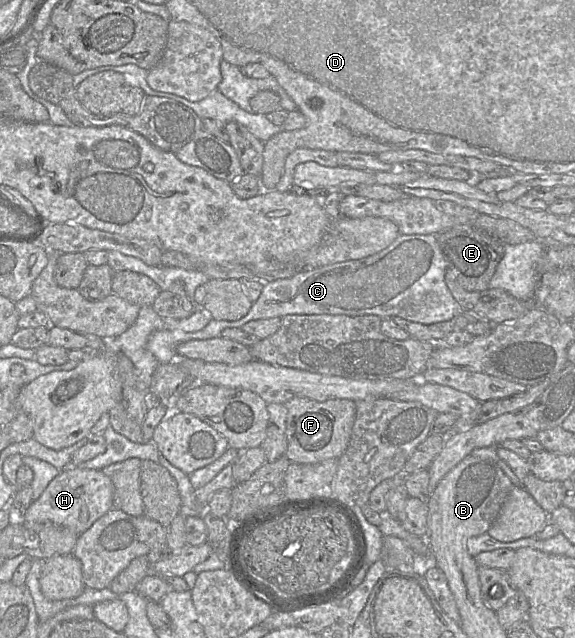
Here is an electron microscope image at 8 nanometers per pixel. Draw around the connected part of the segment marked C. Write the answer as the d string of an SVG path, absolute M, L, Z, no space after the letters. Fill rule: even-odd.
M400 234L387 248L357 260L348 260L298 271L289 278L265 282L259 298L252 303L249 312L239 320L225 321L211 319L206 327L197 332L181 330L160 330L154 332L147 343L148 350L160 364L177 359L176 348L190 340L205 340L220 337L227 328L241 328L244 324L258 319L268 319L286 315L376 315L382 319L398 316L421 324L434 324L451 320L459 313L459 305L445 283L447 263L434 234Z

